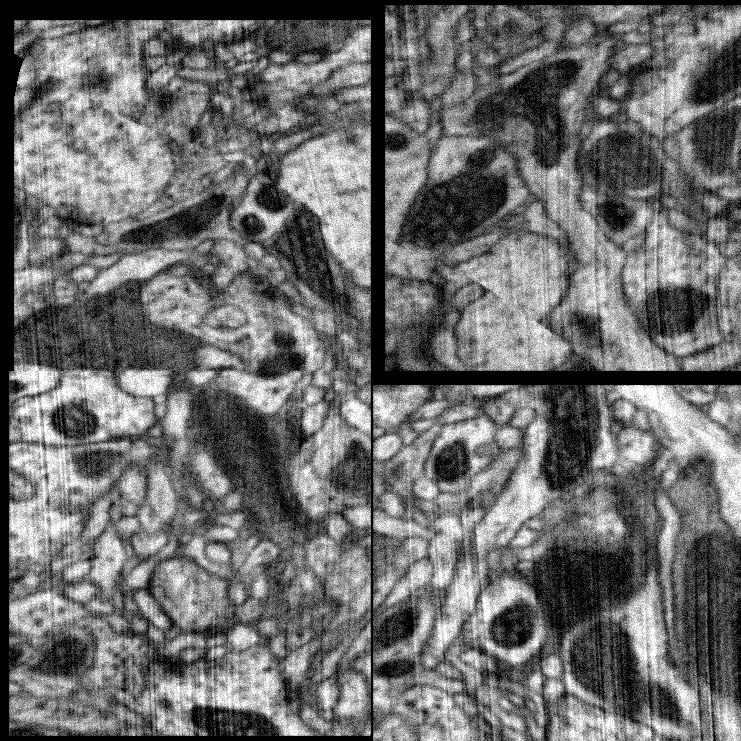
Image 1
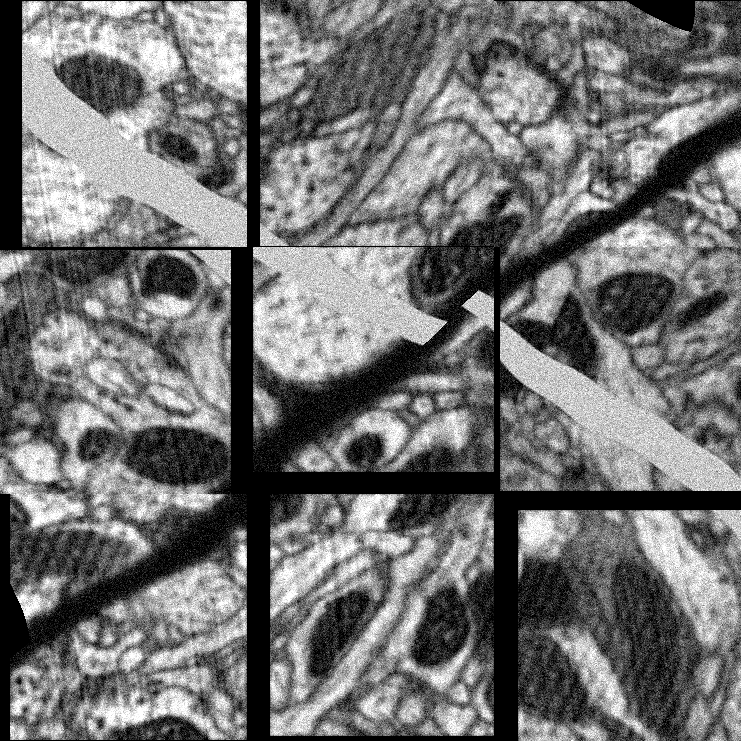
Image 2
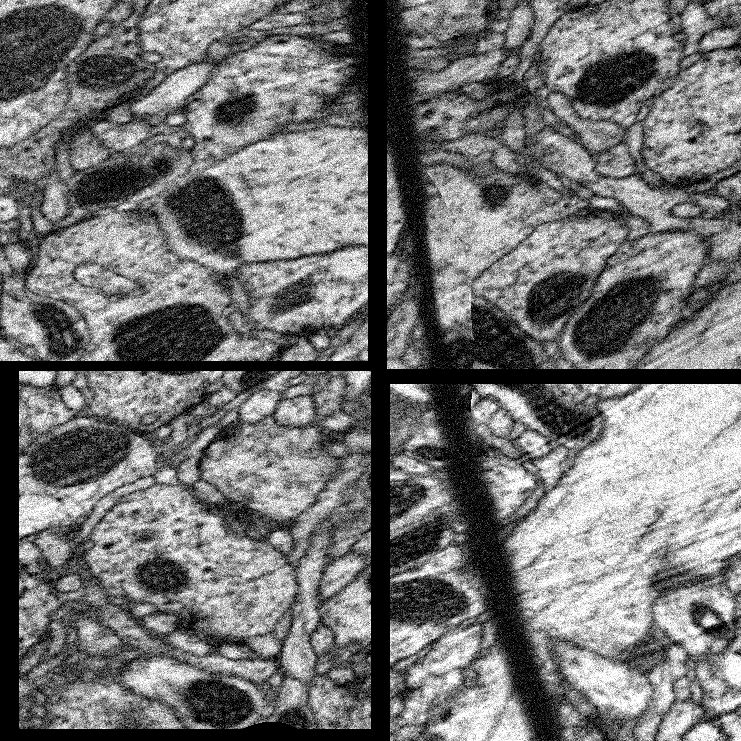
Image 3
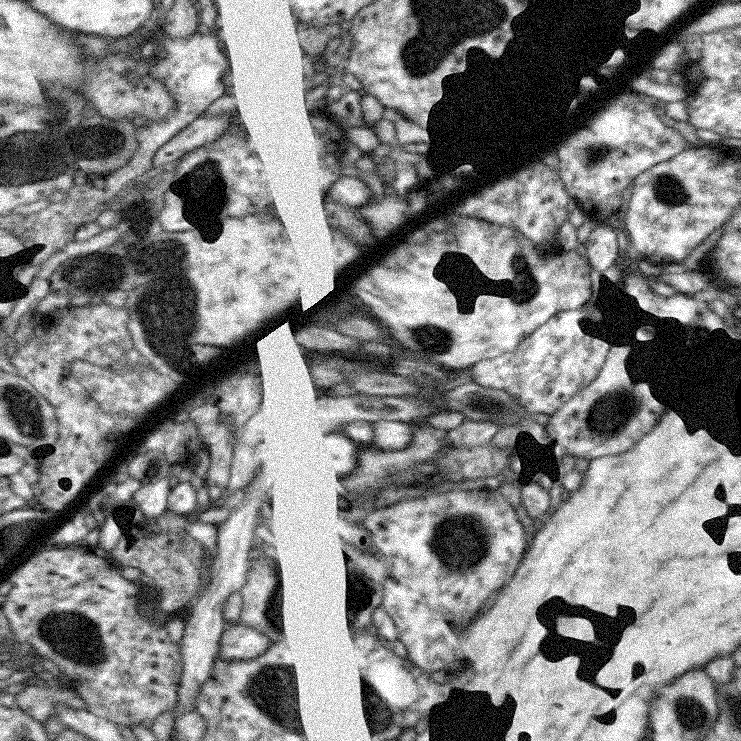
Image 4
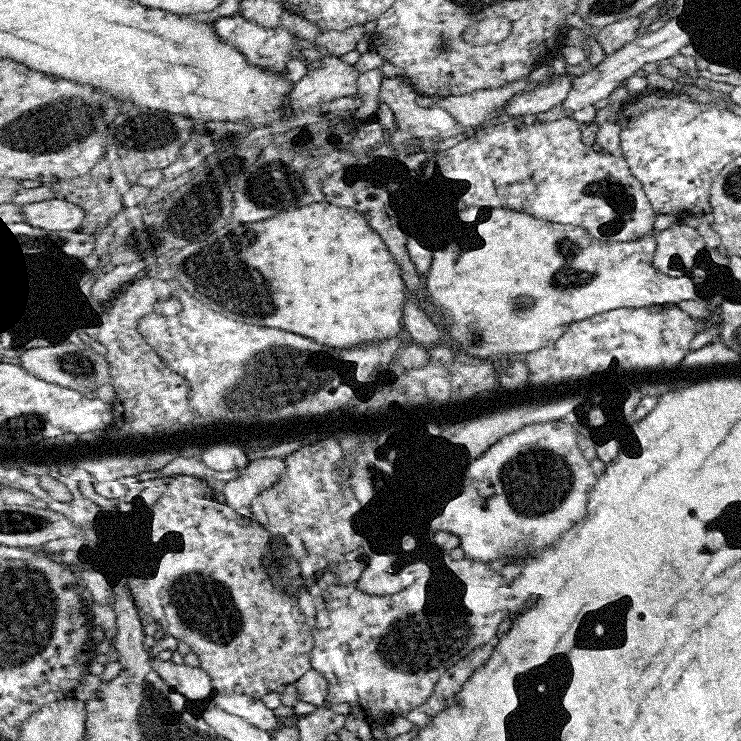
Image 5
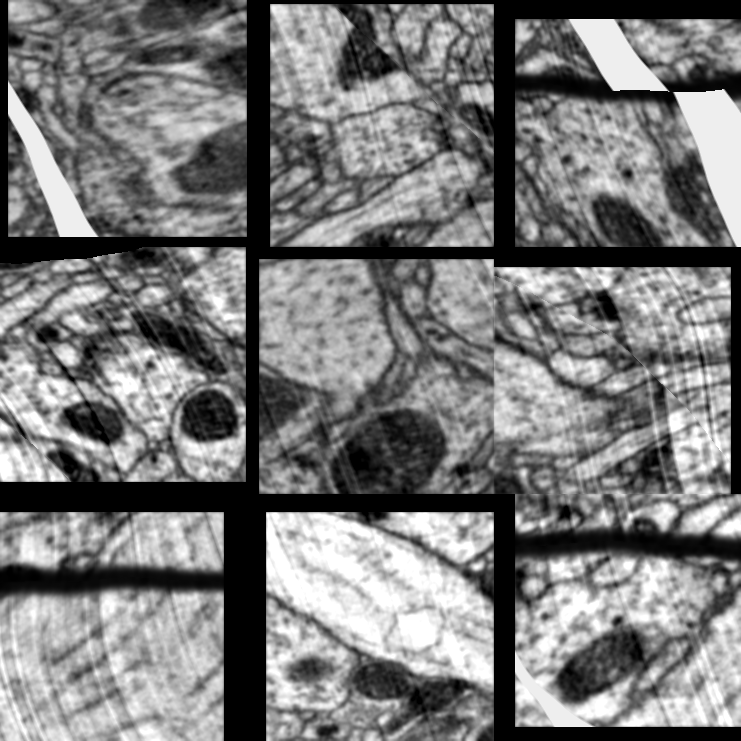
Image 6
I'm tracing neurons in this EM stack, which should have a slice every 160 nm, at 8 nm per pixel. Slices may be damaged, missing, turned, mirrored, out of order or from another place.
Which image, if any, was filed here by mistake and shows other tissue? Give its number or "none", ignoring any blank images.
none

